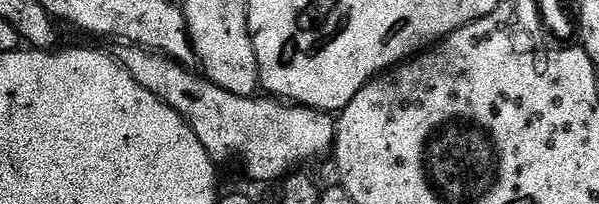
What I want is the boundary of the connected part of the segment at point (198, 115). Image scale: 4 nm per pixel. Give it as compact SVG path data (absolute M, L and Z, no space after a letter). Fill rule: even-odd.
M128 43L120 46L115 59L151 95L167 102L195 131L209 158L222 163L228 157L241 161L253 181L280 182L286 175L305 167L308 161L328 158L337 138L337 122L332 112L295 105L268 95L244 97L219 87L200 72L192 73L182 62L164 53Z

